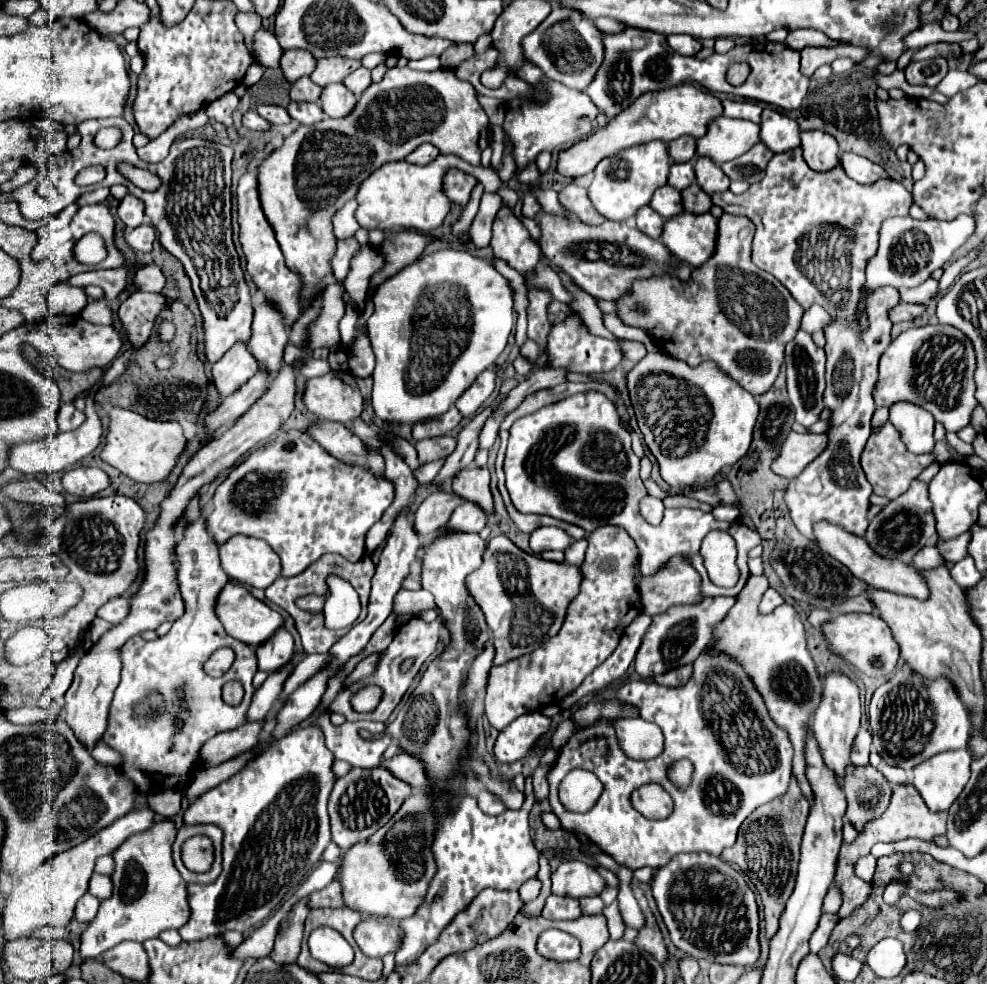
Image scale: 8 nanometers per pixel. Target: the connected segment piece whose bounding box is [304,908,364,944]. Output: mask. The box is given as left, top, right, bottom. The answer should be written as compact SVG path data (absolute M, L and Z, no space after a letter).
M312 908L304 924L304 938L308 938L308 934L318 926L330 926L338 930L350 944L354 944L352 932L362 920L364 914L350 908Z

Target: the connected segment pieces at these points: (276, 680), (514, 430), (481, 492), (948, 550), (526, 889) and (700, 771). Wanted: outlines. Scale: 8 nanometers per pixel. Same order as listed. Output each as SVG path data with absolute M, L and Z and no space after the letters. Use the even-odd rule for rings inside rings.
M294 654L292 662L288 666L284 666L284 670L280 670L280 674L268 674L266 682L253 695L246 722L258 722L258 720L266 718L266 714L272 710L278 696L282 694L282 686L286 682L286 678L290 676L290 672L292 672L298 658L300 658L300 654Z
M598 390L580 392L574 396L568 396L560 402L554 402L552 406L546 406L536 414L518 418L510 428L504 472L506 472L506 488L510 492L510 498L512 498L512 504L516 506L516 510L520 510L524 514L554 516L558 520L582 526L586 530L586 534L590 534L596 526L606 524L606 518L610 518L610 522L614 526L626 528L626 532L636 542L636 546L640 550L640 572L644 576L660 572L668 564L670 558L684 556L690 562L690 566L702 576L702 590L700 590L702 596L722 596L722 594L726 594L726 590L742 590L742 586L746 584L746 580L750 576L748 552L760 544L760 536L754 530L746 528L744 524L734 522L734 540L736 540L738 550L740 550L740 574L742 576L734 588L714 586L708 580L706 570L702 566L702 556L698 554L700 542L710 530L728 530L732 524L718 522L718 520L714 520L712 514L706 514L702 510L666 508L660 524L650 526L640 516L639 512L640 500L644 494L647 494L647 491L642 480L640 480L640 476L638 476L638 470L640 470L640 458L630 448L630 434L620 424L620 416L616 412L616 406L610 402L610 398L606 398L606 394L602 394Z
M464 468L456 478L452 478L452 490L462 498L480 504L486 512L492 512L490 494L490 474L488 468Z
M968 532L956 538L950 538L946 542L940 542L938 548L940 548L940 554L946 558L946 562L958 562L960 558L966 558L968 556Z
M536 878L536 880L530 880L526 886L522 886L520 888L520 898L522 898L522 902L530 902L530 900L534 900L536 896L538 896L538 892L540 892L540 880Z
M712 640L700 654L700 658L694 662L694 672L686 684L678 687L658 686L652 680L632 680L624 686L606 688L598 692L592 702L606 702L606 700L620 700L622 704L630 704L640 712L640 718L654 722L660 726L664 734L664 750L658 758L652 760L630 760L624 756L624 752L618 748L618 740L614 734L614 718L598 718L592 724L576 730L568 742L560 748L558 758L552 766L552 770L546 774L546 780L550 784L550 796L548 802L554 810L554 814L560 818L562 826L566 830L578 830L586 834L598 848L602 848L604 854L612 856L618 864L636 870L642 866L660 868L664 866L674 854L678 852L710 852L714 856L720 856L724 848L734 846L736 832L740 824L762 804L778 798L784 794L784 790L790 784L792 776L792 742L788 742L788 732L776 722L772 722L768 708L764 706L764 698L760 698L760 692L756 690L754 682L748 678L746 670L738 666L736 658L730 654L718 652L714 654L716 640ZM678 760L690 760L694 766L692 780L686 788L678 788L676 784L668 784L668 770ZM582 768L598 776L598 780L604 784L604 790L594 804L592 810L580 814L570 812L562 806L558 798L558 784L562 778L574 770ZM642 784L660 784L674 800L674 812L664 820L648 820L638 810L632 810L630 794L640 788Z

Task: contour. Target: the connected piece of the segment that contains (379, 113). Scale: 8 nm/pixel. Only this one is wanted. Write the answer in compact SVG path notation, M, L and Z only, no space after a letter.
M390 68L382 82L370 84L368 90L358 98L356 110L348 114L348 118L324 118L312 126L300 126L294 134L290 134L280 148L276 148L262 164L256 168L258 174L258 190L260 204L272 226L276 240L286 258L286 266L292 272L298 272L304 282L302 298L304 312L298 322L290 330L290 340L304 348L306 344L306 328L318 316L322 294L314 290L314 286L330 272L330 256L336 248L336 238L332 234L332 214L348 200L356 196L356 190L364 178L368 178L376 168L392 160L404 160L416 146L430 142L442 154L456 154L466 162L478 166L480 154L488 146L490 122L486 112L478 102L478 94L470 82L458 80L452 68L440 68L434 72L418 72L406 68Z

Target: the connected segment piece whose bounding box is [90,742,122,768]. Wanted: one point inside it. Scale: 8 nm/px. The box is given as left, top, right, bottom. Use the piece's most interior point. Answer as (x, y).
(102, 752)

